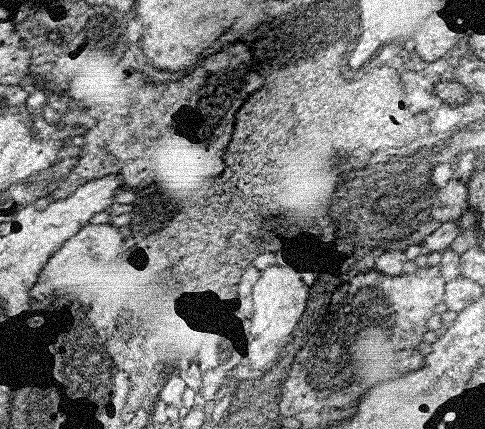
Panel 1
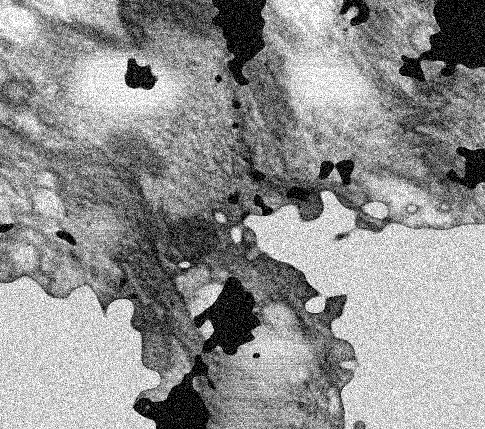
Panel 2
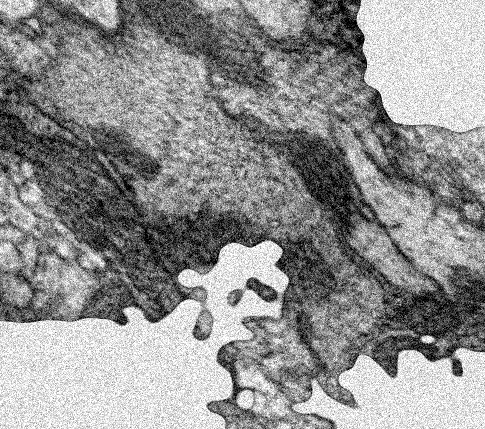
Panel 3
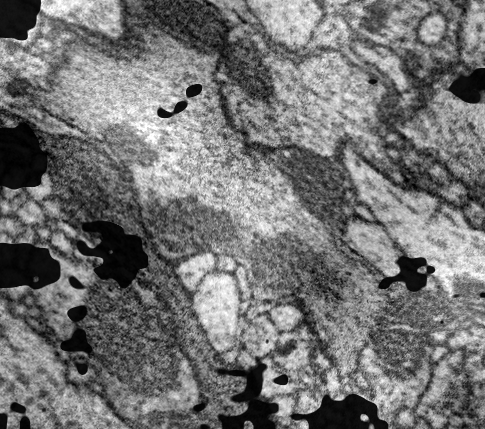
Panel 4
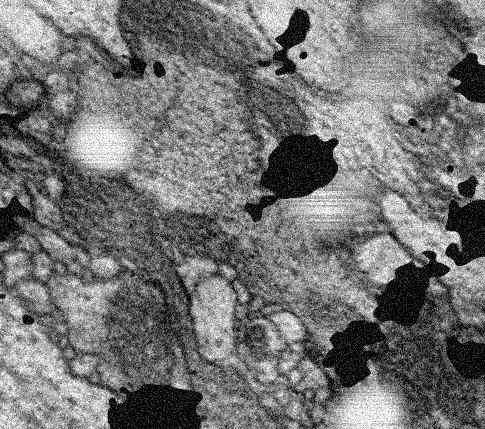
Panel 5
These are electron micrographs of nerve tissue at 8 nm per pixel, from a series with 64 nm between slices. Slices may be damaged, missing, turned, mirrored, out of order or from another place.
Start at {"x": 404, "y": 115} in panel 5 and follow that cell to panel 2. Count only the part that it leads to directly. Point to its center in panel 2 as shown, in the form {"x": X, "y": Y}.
{"x": 394, "y": 74}

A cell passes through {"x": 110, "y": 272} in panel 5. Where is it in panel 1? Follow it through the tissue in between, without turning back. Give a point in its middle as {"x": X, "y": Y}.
{"x": 391, "y": 263}

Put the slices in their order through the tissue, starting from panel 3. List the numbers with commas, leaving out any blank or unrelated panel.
3, 4, 2, 1, 5

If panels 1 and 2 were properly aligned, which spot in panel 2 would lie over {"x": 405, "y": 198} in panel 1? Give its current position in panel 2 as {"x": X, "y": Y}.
{"x": 89, "y": 205}

